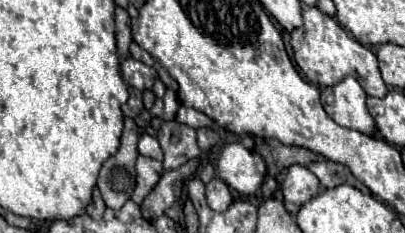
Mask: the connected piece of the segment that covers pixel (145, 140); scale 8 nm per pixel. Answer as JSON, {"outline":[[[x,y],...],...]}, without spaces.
{"outline":[[[143,133],[139,139],[139,153],[145,157],[153,157],[157,161],[163,161],[163,151],[161,151],[159,141],[147,133]]]}

